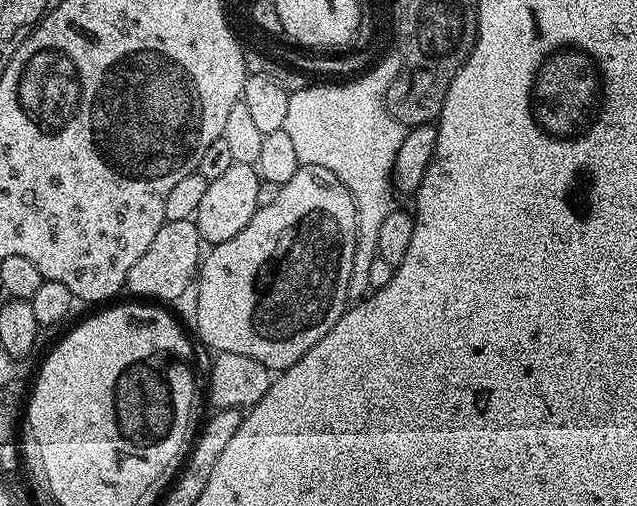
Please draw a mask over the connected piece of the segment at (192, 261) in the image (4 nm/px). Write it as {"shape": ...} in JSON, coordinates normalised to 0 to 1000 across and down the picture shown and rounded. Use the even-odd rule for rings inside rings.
{"shape":[[[292,433],[290,437],[261,437],[253,453],[246,453],[246,468],[240,468],[240,476],[234,482],[234,492],[228,492],[228,500],[221,500],[215,524],[209,524],[209,532],[203,532],[203,547],[199,549],[198,573],[207,575],[207,585],[223,587],[231,595],[256,595],[250,591],[281,591],[294,575],[294,565],[308,557],[316,526],[316,474],[312,455],[305,433]]]}

